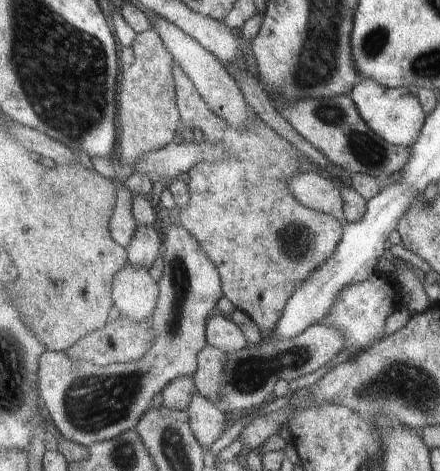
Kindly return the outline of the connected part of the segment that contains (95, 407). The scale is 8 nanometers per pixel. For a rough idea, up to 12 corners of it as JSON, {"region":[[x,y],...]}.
{"region":[[135,194],[162,236],[143,359],[97,366],[45,353],[39,381],[67,439],[135,430],[153,397],[194,377],[224,297],[211,255]]}

